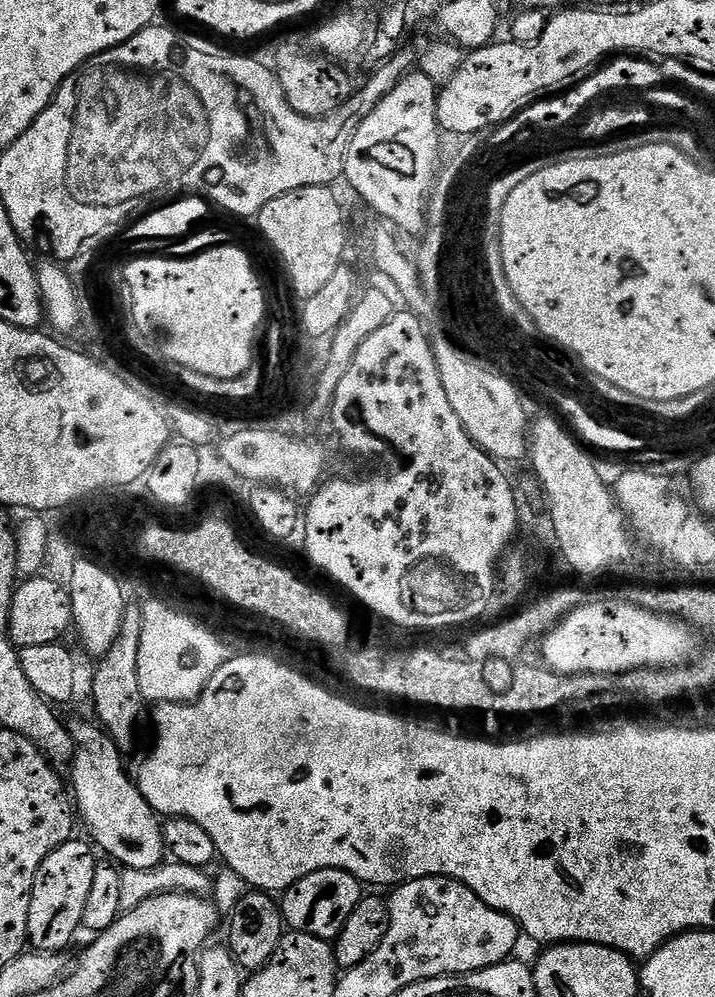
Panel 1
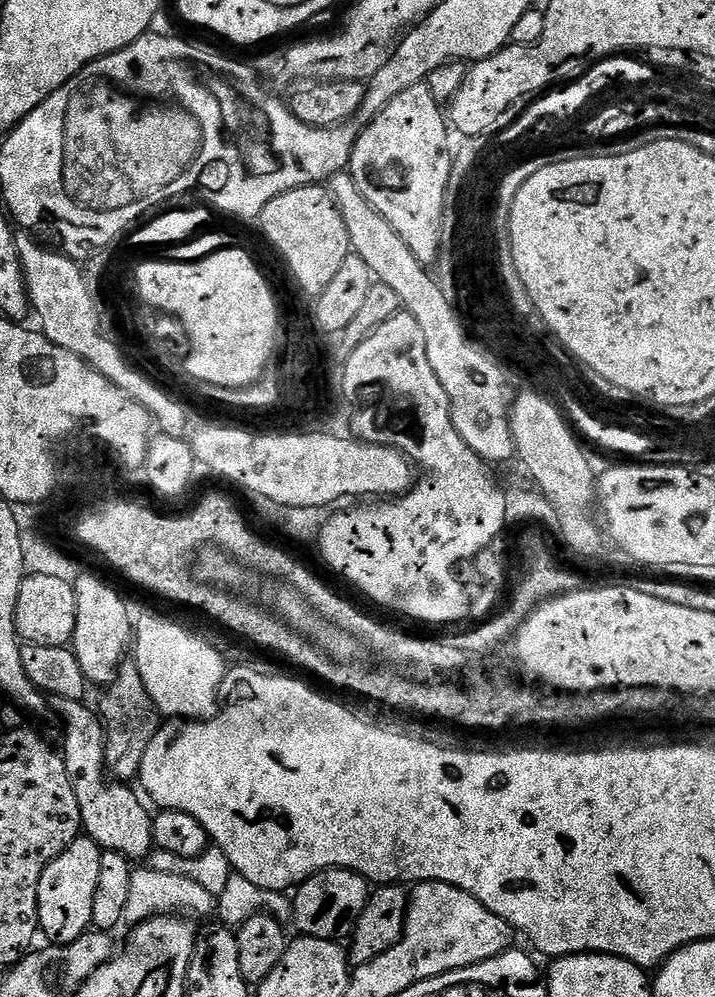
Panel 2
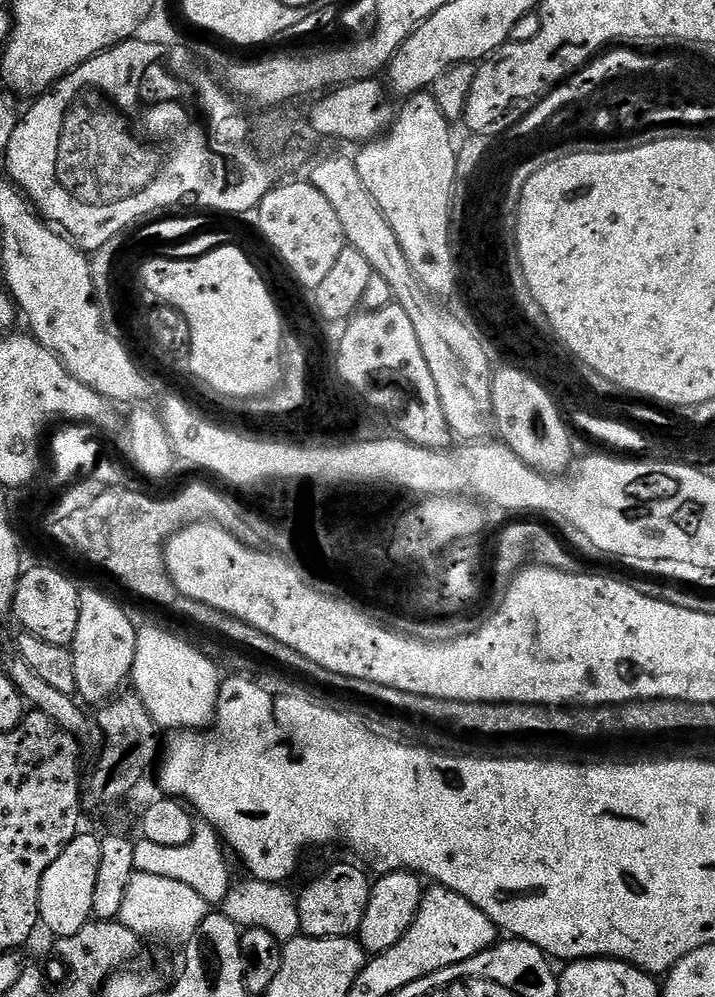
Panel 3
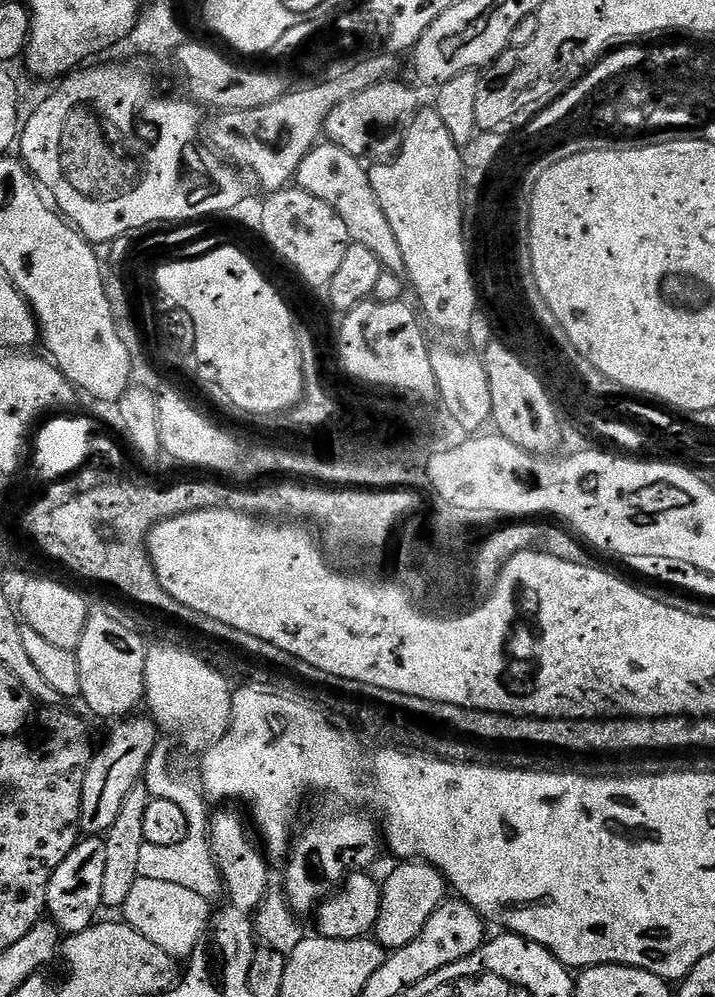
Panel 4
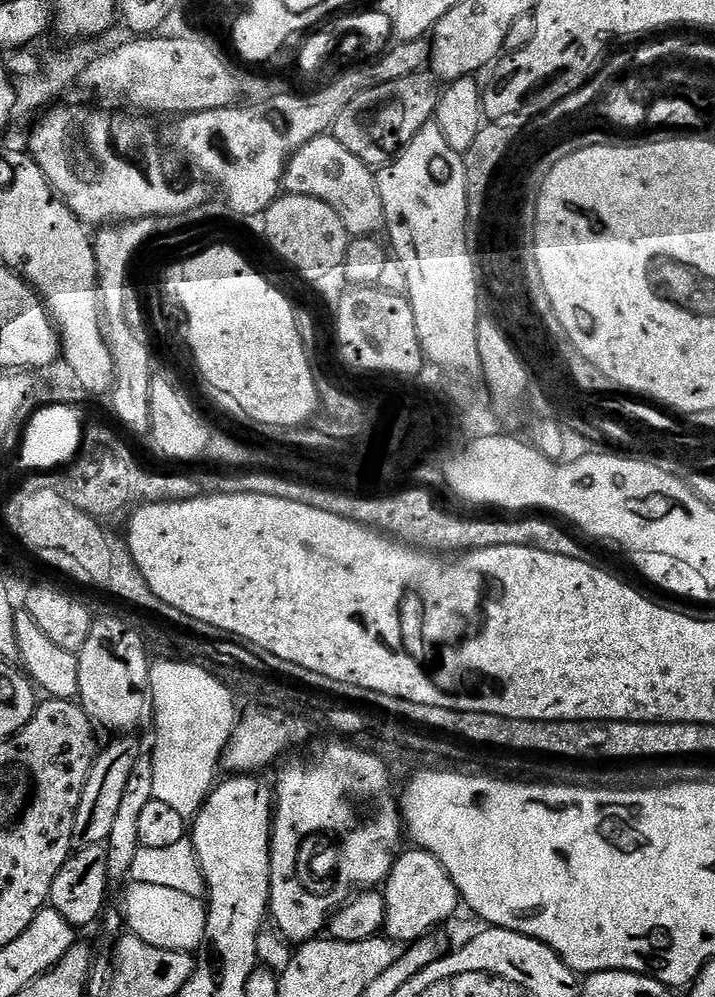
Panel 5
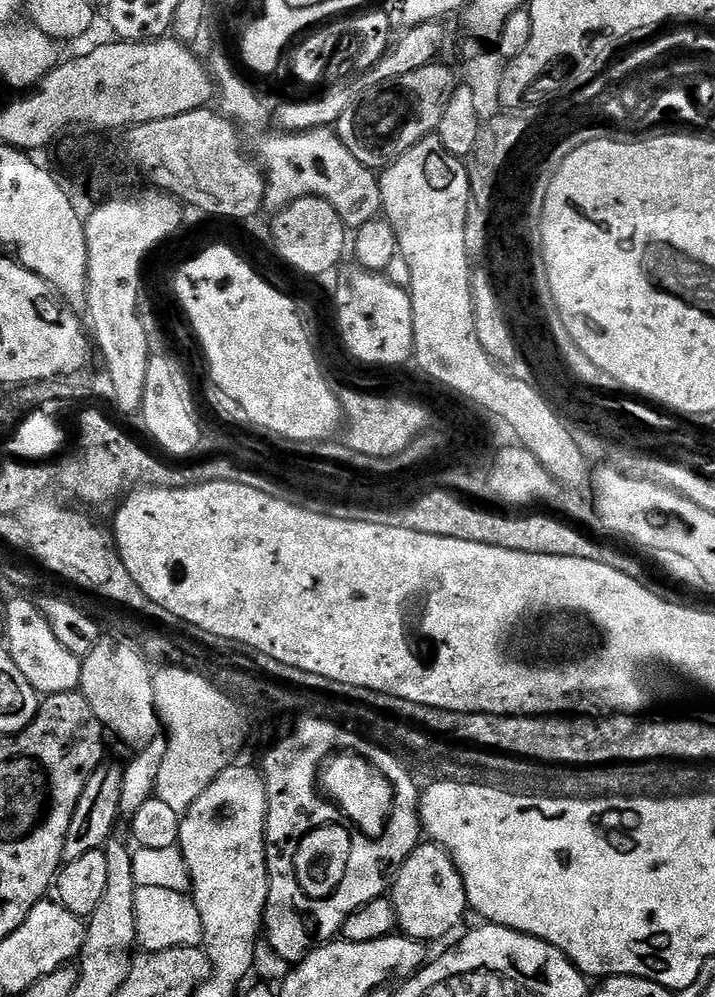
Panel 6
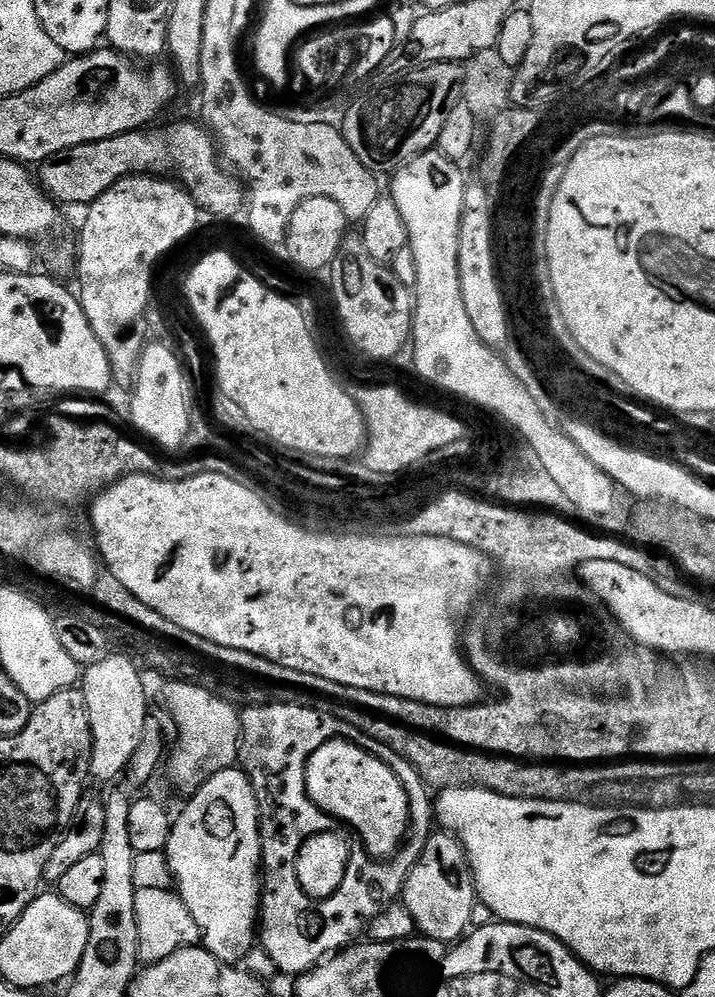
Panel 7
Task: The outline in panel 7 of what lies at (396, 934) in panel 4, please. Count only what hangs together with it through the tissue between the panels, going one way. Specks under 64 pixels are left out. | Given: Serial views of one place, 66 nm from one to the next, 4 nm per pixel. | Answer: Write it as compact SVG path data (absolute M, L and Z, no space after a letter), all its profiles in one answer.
M443 830L433 831L414 870L410 870L410 878L406 878L402 903L406 910L410 910L410 914L414 914L419 935L440 940L448 946L469 931L468 923L478 909L476 879L472 877L468 855L455 835Z

